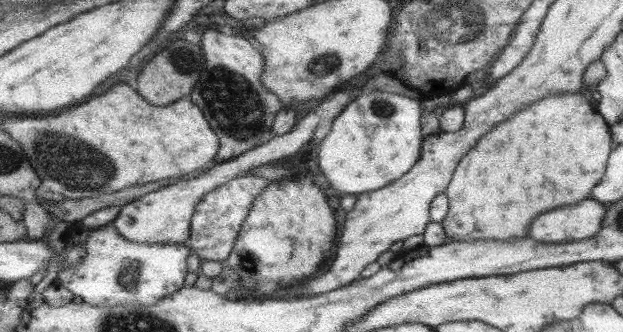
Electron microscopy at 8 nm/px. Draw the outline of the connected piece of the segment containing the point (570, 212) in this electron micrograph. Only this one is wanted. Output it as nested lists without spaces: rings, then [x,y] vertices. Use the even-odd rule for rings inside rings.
[[[589,198],[535,216],[526,236],[552,244],[588,239],[598,233],[604,214],[604,206]]]

